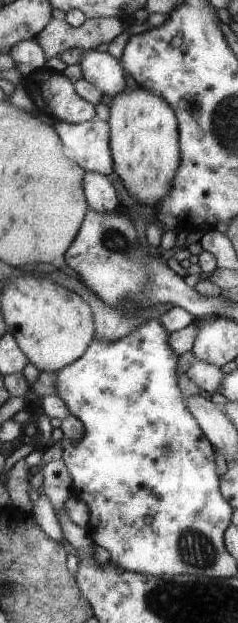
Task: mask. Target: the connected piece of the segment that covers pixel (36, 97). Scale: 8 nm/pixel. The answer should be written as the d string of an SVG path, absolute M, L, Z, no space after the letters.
M43 66L23 77L23 88L34 108L55 121L83 123L96 116L96 107L79 96L61 72Z

